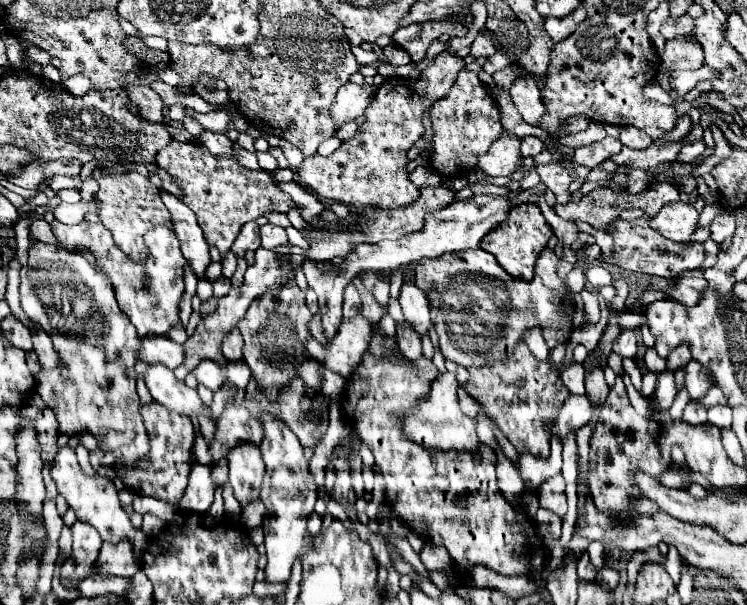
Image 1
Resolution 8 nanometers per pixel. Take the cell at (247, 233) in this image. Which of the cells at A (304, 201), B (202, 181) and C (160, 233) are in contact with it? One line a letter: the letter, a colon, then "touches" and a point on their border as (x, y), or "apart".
A: apart
B: touches (239, 231)
C: apart

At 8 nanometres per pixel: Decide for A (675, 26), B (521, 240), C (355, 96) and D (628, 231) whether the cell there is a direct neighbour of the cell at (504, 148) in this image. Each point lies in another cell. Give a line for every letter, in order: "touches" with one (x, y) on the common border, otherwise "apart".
A: apart
B: apart
C: apart
D: apart

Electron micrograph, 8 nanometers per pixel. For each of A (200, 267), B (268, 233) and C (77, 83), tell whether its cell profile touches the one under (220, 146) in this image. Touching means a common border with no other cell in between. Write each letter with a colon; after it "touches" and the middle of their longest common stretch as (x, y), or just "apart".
A: apart
B: apart
C: apart

